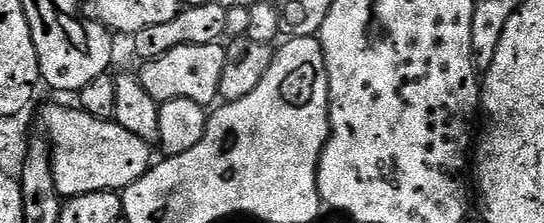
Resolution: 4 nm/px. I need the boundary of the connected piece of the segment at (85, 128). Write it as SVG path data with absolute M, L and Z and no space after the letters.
M60 104L50 105L44 112L44 128L48 131L46 139L52 149L54 186L58 186L58 194L62 198L95 192L120 192L138 182L138 178L142 178L154 163L153 149L142 138L138 138L138 134L130 134L130 130L115 120L94 118L79 106L63 108Z

